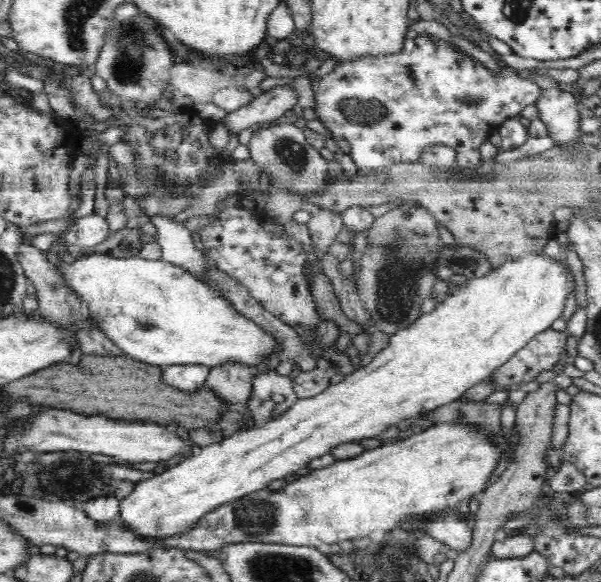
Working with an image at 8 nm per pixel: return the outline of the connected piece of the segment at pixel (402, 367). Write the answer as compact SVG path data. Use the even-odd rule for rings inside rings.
M524 253L510 258L494 267L490 273L473 278L459 286L454 294L427 314L422 314L406 329L398 330L389 337L387 347L380 350L363 368L359 368L338 385L330 385L316 397L298 399L278 418L253 428L243 427L223 441L199 447L193 457L186 458L173 467L162 467L146 481L139 481L136 488L120 501L120 522L142 536L163 538L170 534L183 533L201 521L214 508L258 492L274 480L306 467L312 459L328 455L330 449L356 439L374 437L396 425L402 419L418 415L422 411L434 411L452 401L462 398L464 393L482 378L490 376L494 369L504 365L517 351L524 348L534 336L545 332L564 311L566 295L574 289L572 275L566 267L541 253Z

